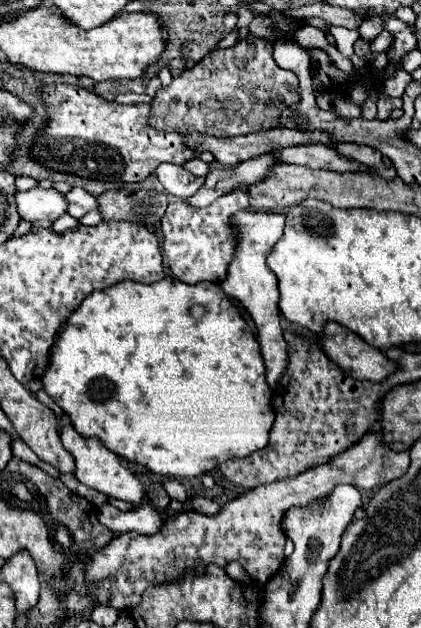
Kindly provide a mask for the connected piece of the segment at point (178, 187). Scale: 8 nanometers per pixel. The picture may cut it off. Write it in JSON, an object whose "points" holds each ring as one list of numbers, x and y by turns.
{"points":[[160,165,156,169,156,177,170,195,180,197,180,199,192,197,204,183,202,177,196,177,196,175,188,173,180,165]]}

